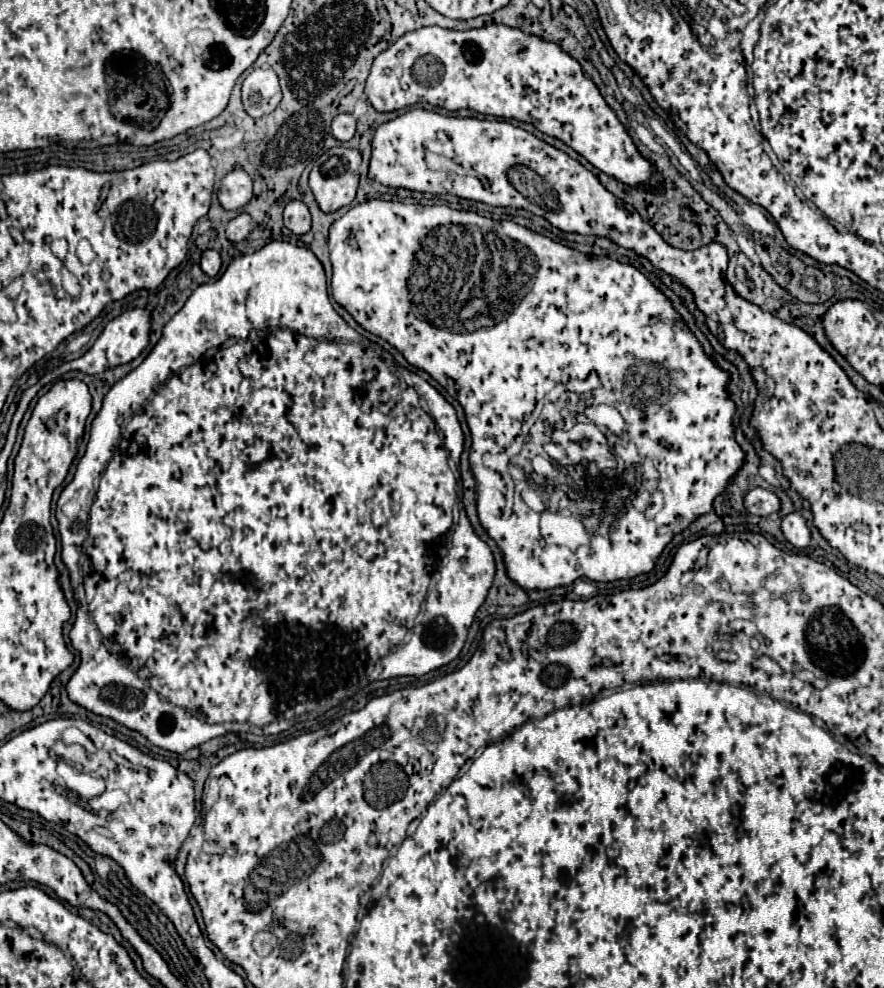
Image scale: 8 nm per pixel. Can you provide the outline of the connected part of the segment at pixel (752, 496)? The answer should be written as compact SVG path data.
M765 488L747 490L747 494L743 496L743 504L751 514L757 516L769 516L773 512L779 512L779 498Z

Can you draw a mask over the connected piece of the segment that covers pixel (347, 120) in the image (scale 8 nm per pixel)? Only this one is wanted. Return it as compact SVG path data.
M337 114L331 124L331 134L339 142L349 142L355 134L355 124L357 124L357 120L351 114Z

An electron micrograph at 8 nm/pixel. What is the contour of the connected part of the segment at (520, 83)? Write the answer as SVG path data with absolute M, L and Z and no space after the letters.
M425 26L401 36L393 46L383 50L371 66L371 74L365 84L365 94L377 112L395 112L407 106L419 104L419 98L431 106L445 108L449 112L469 108L479 114L497 118L513 118L517 122L533 124L547 136L559 138L595 168L617 178L629 186L647 186L653 182L653 166L635 148L627 130L617 122L613 110L599 94L597 86L583 74L577 60L569 58L557 44L545 42L537 36L523 34L509 26L485 26L477 30L445 30L439 26Z

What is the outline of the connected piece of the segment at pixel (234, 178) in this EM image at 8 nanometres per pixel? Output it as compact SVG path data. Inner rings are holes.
M241 168L229 172L221 180L219 192L217 192L217 198L219 198L219 202L221 202L221 206L225 210L239 210L239 208L243 208L249 202L251 196L253 196L251 178Z

